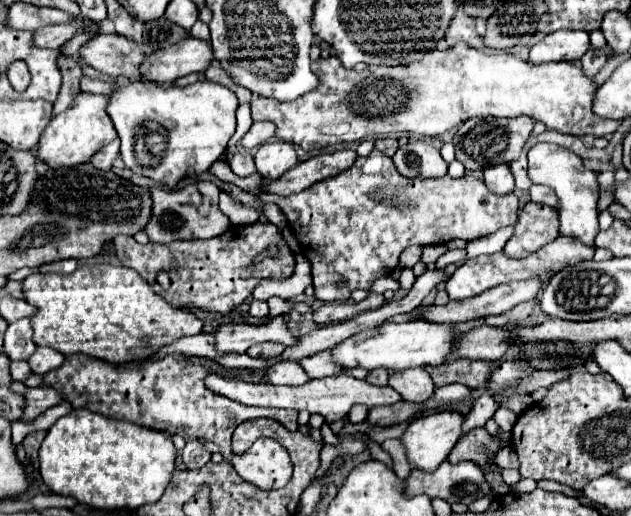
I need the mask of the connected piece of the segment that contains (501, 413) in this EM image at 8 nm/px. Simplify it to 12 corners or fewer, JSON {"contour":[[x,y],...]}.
{"contour":[[510,408],[496,410],[500,430],[510,432],[518,416]]}

